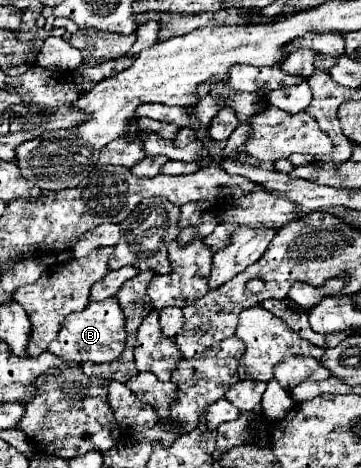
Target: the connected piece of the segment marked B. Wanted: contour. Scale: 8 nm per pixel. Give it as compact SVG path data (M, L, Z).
M108 297L104 301L88 303L88 309L80 313L68 315L64 325L58 333L58 339L50 343L54 355L62 357L64 361L92 361L92 363L110 363L120 357L126 345L126 317L124 309L120 307L116 297Z

